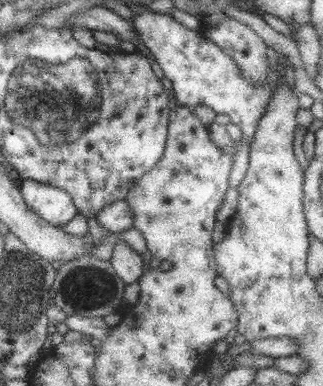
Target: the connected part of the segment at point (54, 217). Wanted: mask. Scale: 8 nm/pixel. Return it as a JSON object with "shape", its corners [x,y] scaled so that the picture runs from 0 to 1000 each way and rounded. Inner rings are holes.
{"shape":[[[105,466],[59,469],[77,521],[167,585],[211,580],[248,547],[211,495]]]}

